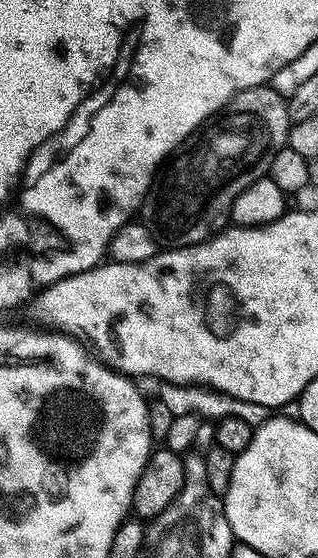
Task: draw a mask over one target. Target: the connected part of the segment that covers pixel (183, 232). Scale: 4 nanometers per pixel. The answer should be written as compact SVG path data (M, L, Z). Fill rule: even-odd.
M271 85L251 87L238 93L218 112L218 117L201 127L195 135L189 135L183 146L163 164L146 200L147 226L172 247L189 247L223 231L229 222L234 201L238 201L238 193L250 189L254 181L268 175L274 157L288 142L289 126L288 99L279 95Z

